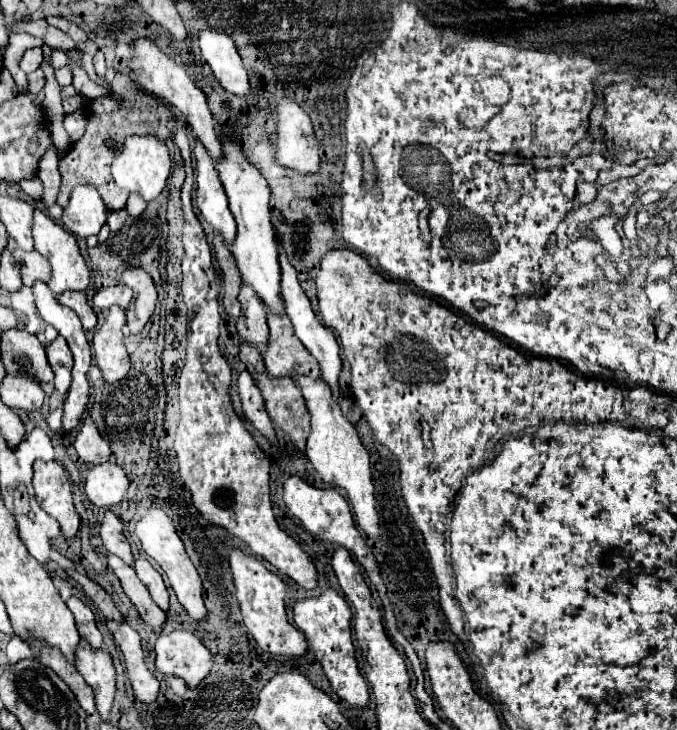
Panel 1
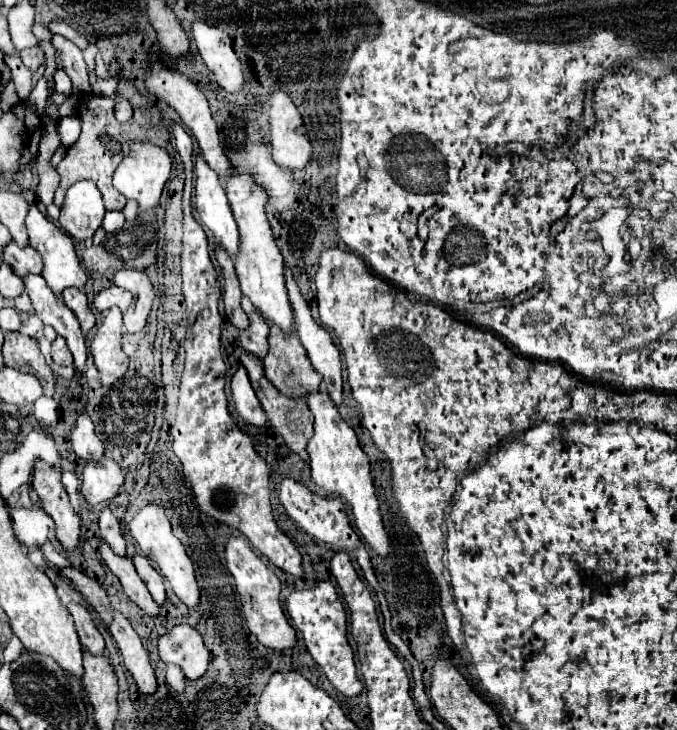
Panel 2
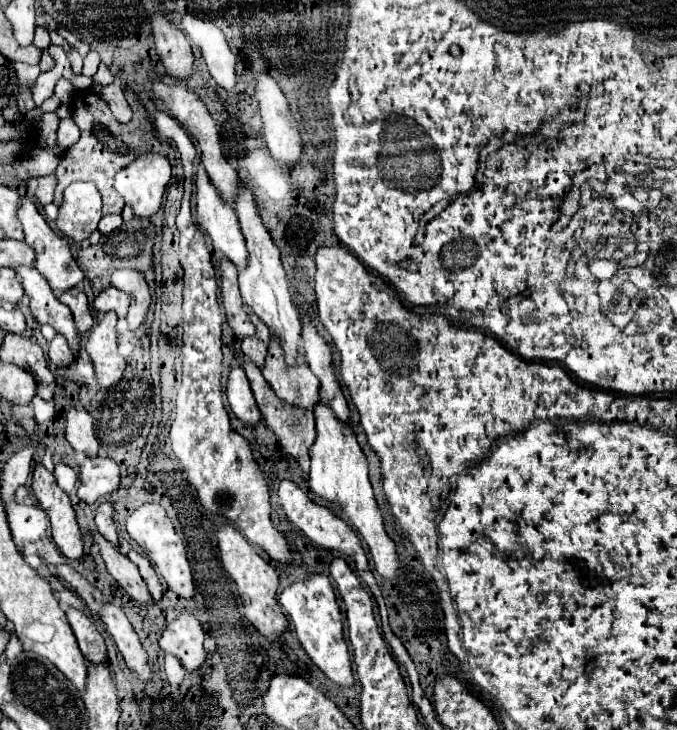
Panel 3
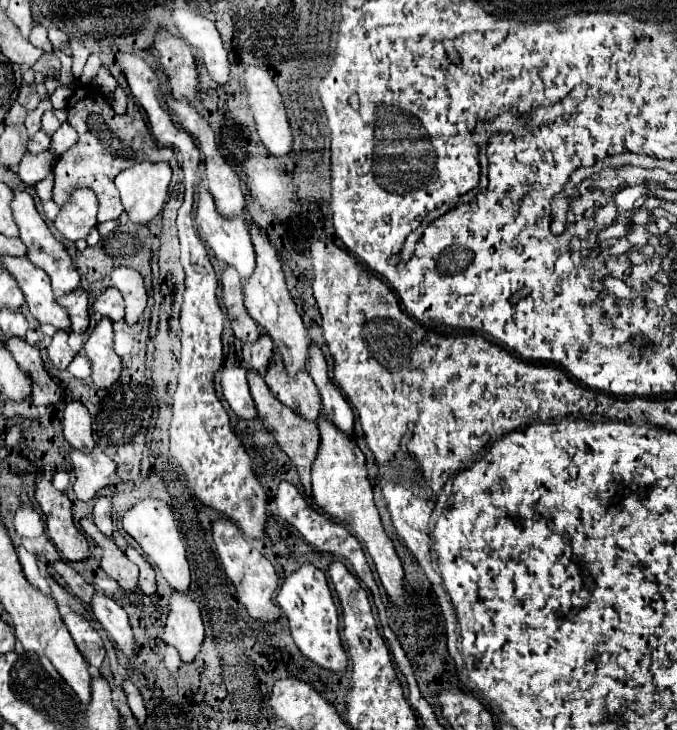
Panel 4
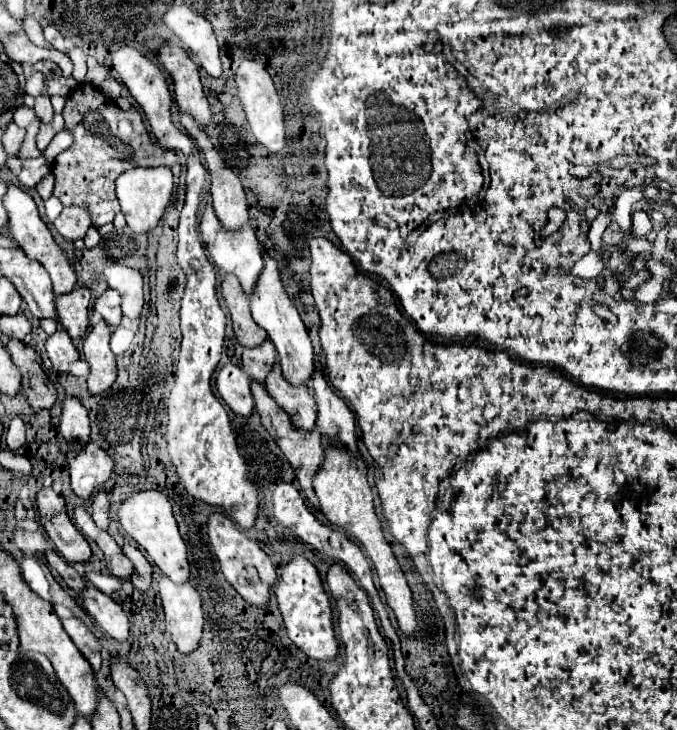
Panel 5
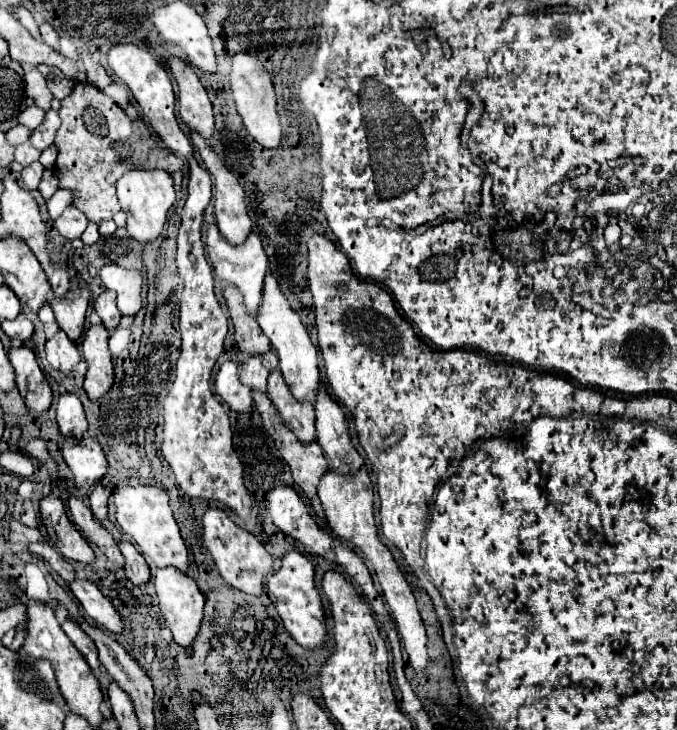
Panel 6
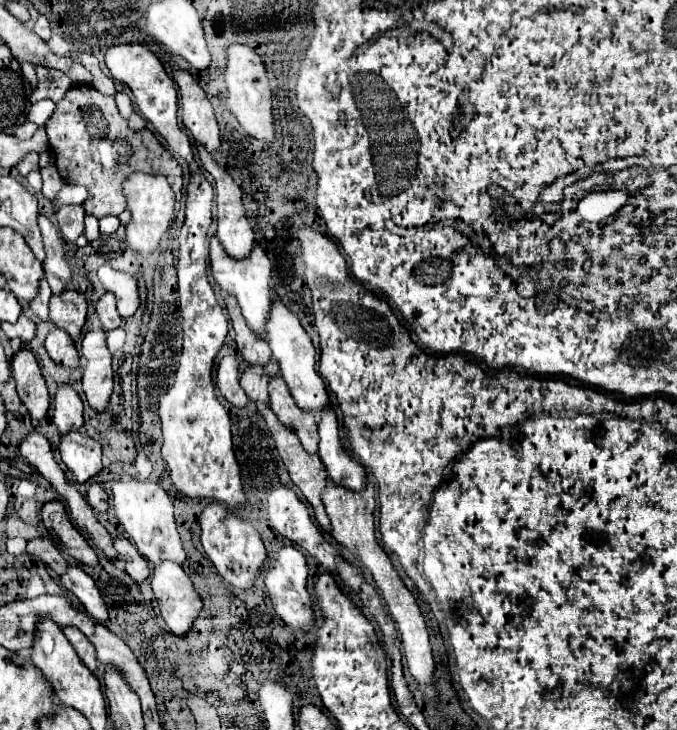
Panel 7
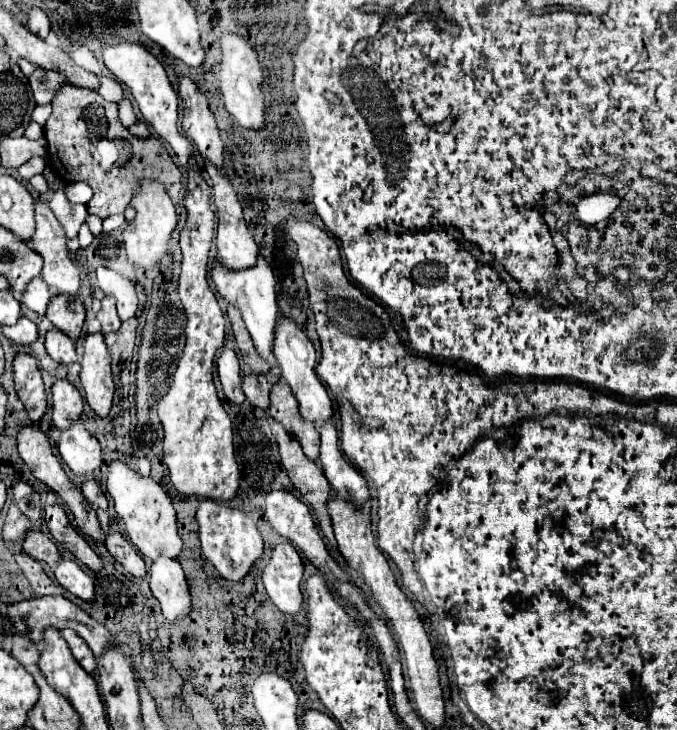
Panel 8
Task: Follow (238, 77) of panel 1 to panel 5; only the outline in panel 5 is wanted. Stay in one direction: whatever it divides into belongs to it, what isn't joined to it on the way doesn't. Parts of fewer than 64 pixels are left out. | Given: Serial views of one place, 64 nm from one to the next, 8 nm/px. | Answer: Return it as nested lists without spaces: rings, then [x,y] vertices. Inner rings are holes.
[[[174,6],[164,14],[164,22],[212,78],[222,76],[222,50],[212,24],[204,16],[188,6]]]

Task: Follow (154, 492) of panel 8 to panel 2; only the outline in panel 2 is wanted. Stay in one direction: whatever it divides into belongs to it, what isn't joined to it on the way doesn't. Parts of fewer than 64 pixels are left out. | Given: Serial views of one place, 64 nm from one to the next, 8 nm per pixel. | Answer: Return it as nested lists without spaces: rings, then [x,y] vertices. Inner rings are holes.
[[[146,506],[130,522],[130,534],[138,542],[144,556],[150,558],[160,568],[160,574],[170,582],[170,588],[174,590],[174,594],[188,608],[196,608],[200,604],[200,590],[198,590],[198,584],[196,584],[196,574],[194,574],[192,560],[188,558],[182,542],[174,536],[172,526],[164,524],[166,520],[168,520],[168,516],[164,514],[164,510],[160,506]]]

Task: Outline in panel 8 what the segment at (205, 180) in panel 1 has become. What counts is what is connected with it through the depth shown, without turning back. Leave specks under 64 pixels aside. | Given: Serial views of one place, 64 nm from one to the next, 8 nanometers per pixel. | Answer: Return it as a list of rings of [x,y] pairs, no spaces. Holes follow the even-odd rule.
[[[258,254],[256,266],[250,266],[248,270],[228,270],[228,266],[220,266],[220,258],[214,256],[212,260],[212,280],[216,284],[216,290],[224,296],[226,302],[240,308],[242,320],[258,348],[258,352],[268,360],[270,366],[274,366],[272,356],[272,340],[274,340],[274,324],[278,318],[278,304],[276,304],[276,280],[272,274],[272,266]]]

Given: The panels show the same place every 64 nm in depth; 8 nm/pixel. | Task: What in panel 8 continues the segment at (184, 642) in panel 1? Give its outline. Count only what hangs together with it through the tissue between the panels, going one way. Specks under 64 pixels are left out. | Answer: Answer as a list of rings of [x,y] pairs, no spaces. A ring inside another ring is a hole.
[[[158,558],[150,568],[150,590],[160,602],[162,614],[176,624],[192,612],[192,598],[178,560]]]

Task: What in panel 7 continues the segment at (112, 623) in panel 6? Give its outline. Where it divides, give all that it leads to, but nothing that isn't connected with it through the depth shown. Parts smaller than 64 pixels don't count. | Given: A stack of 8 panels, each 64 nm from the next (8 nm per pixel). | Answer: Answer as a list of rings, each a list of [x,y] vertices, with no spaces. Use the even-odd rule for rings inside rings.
[[[70,566],[66,574],[62,574],[62,586],[70,590],[84,606],[88,616],[92,616],[96,622],[106,622],[108,620],[108,606],[102,600],[98,586],[94,580],[78,566]]]

